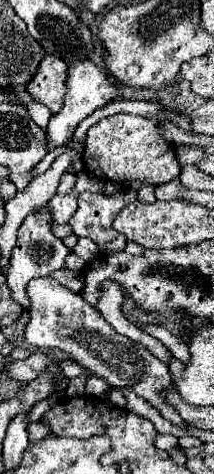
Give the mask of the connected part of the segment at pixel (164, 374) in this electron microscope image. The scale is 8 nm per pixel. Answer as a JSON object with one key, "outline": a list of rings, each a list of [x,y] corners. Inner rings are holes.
{"outline":[[[51,277],[31,279],[31,283],[27,283],[27,297],[31,301],[31,321],[25,329],[27,343],[35,347],[57,347],[67,351],[79,365],[87,367],[89,373],[107,379],[117,389],[131,387],[139,397],[145,397],[169,423],[181,429],[189,429],[179,413],[173,407],[167,407],[159,395],[167,385],[173,383],[169,367],[153,357],[143,345],[115,333],[111,325],[101,317],[101,313],[85,303],[79,293],[61,287]]]}

